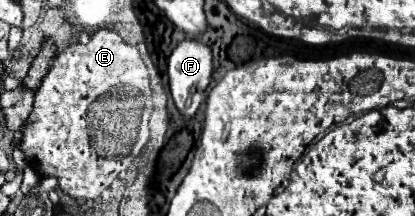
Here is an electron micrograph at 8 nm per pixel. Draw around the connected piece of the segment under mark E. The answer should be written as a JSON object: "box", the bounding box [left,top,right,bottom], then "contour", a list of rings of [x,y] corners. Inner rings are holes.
{"box":[19,28,150,198],"contour":[[[104,28],[98,30],[88,44],[72,44],[54,58],[36,92],[34,109],[23,126],[24,135],[19,147],[26,152],[30,167],[42,176],[56,176],[62,192],[72,198],[98,198],[110,188],[118,174],[128,170],[130,162],[134,162],[134,156],[116,160],[114,156],[96,156],[96,152],[92,152],[92,136],[88,136],[88,104],[100,100],[100,96],[112,92],[112,88],[150,92],[150,80],[138,50],[126,44],[114,30]]]}

